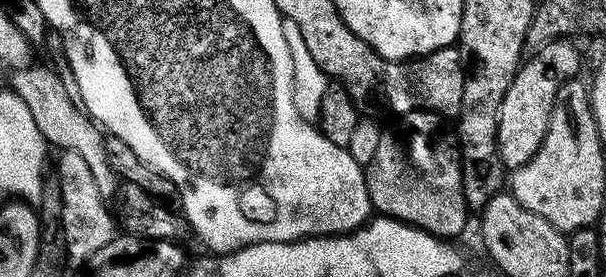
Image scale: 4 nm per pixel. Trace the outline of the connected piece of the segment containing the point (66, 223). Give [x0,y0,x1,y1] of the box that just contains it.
[55,150,115,261]

